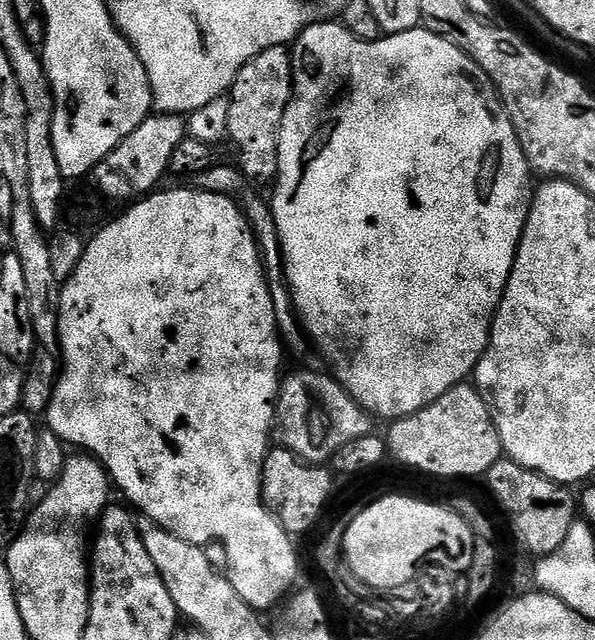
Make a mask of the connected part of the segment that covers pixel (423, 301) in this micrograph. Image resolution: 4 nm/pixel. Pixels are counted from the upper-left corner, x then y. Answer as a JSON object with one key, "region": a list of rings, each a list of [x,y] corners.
{"region":[[[339,22],[336,23],[316,23],[305,27],[304,32],[296,38],[292,52],[292,100],[288,103],[286,113],[282,117],[282,129],[280,130],[280,144],[278,145],[278,169],[274,186],[276,192],[270,195],[274,221],[278,225],[278,237],[280,238],[280,248],[284,254],[284,278],[288,281],[288,287],[292,291],[292,305],[296,308],[296,317],[300,320],[301,328],[309,340],[316,342],[318,350],[324,354],[324,359],[328,362],[327,370],[334,376],[336,382],[341,383],[350,393],[350,397],[359,407],[363,407],[369,415],[377,420],[388,419],[395,421],[405,419],[407,415],[418,413],[426,405],[438,401],[450,389],[461,386],[464,379],[473,374],[480,358],[484,356],[484,351],[488,348],[488,338],[492,335],[492,318],[500,308],[500,302],[504,296],[506,285],[510,281],[510,273],[514,269],[516,260],[516,250],[520,247],[520,238],[524,235],[524,226],[531,213],[532,198],[534,194],[534,172],[528,165],[528,158],[524,155],[522,145],[516,136],[514,125],[510,121],[504,104],[500,102],[496,89],[493,87],[488,75],[475,63],[474,60],[462,49],[450,45],[442,37],[438,37],[432,31],[425,31],[423,26],[415,27],[412,31],[403,31],[397,35],[388,35],[373,41],[364,43],[358,37],[354,37]]]}

